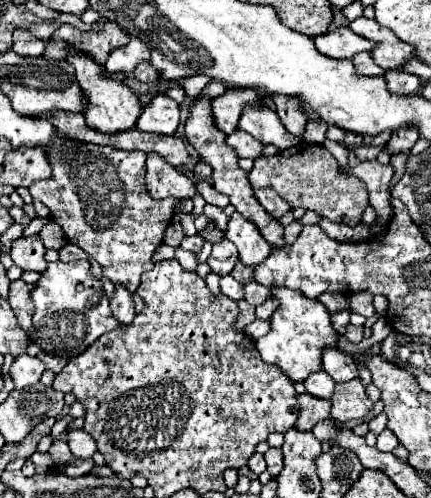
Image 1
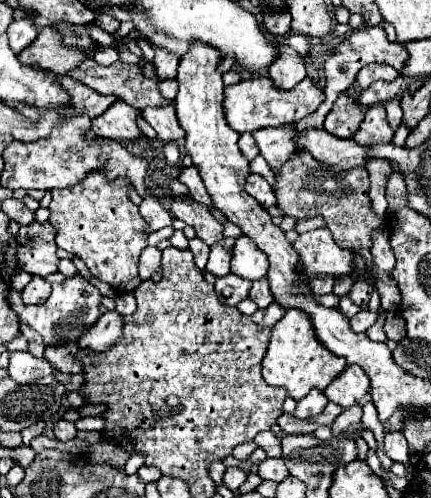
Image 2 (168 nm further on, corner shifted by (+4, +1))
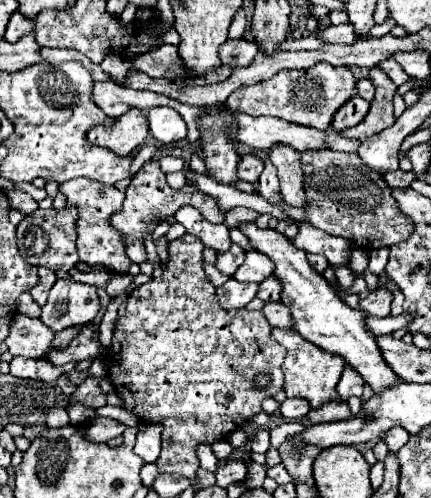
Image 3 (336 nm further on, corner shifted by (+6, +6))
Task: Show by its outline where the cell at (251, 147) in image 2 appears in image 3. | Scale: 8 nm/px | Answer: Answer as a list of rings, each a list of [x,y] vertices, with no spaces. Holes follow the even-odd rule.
[[[268,158],[264,160],[264,172],[262,172],[260,180],[258,180],[258,186],[260,186],[258,192],[260,192],[262,196],[266,196],[266,200],[270,200],[272,204],[278,200],[278,192],[280,192],[280,188],[278,188],[276,168],[270,164]]]

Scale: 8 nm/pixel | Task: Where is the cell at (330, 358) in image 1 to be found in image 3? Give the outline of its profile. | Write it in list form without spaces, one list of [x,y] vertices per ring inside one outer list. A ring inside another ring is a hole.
[[[344,366],[342,378],[338,382],[338,394],[342,400],[348,400],[350,396],[362,396],[364,388],[364,378],[350,366]]]

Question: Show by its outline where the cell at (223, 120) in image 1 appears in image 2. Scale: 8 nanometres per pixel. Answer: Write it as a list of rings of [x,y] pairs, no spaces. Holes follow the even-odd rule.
[[[266,75],[244,79],[236,85],[226,87],[224,91],[226,91],[226,99],[224,99],[226,121],[238,133],[246,133],[246,131],[252,133],[262,127],[294,125],[294,123],[306,119],[308,115],[312,115],[324,101],[324,91],[310,77],[306,77],[306,81],[300,81],[294,89],[288,89],[288,91],[274,89],[274,83]]]

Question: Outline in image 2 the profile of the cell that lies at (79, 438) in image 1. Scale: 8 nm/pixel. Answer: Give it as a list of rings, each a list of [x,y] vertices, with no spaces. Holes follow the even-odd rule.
[[[58,419],[56,423],[54,423],[54,437],[58,439],[58,441],[70,441],[70,439],[74,439],[76,437],[76,427],[74,427],[74,423],[70,423],[70,421],[64,421],[64,419]]]

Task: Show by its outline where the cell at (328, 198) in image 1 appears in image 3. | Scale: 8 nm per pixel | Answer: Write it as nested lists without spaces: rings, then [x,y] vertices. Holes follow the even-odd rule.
[[[308,150],[300,154],[300,164],[304,170],[304,212],[308,222],[316,228],[332,236],[342,236],[358,248],[368,250],[392,246],[410,236],[412,222],[404,218],[400,208],[396,208],[388,184],[384,178],[376,176],[376,172],[372,172],[358,154]]]

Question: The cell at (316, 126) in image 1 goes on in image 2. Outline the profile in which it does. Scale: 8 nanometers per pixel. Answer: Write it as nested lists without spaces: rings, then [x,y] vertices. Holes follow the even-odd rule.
[[[368,27],[364,31],[358,31],[358,35],[350,35],[348,39],[344,39],[334,55],[330,55],[324,63],[324,73],[326,73],[326,89],[324,89],[324,95],[326,95],[326,101],[316,109],[314,115],[310,115],[306,121],[298,123],[298,129],[308,129],[308,127],[322,127],[324,123],[324,117],[328,115],[328,111],[332,109],[336,97],[340,93],[344,93],[352,83],[354,83],[354,77],[358,75],[358,69],[362,69],[364,65],[370,65],[370,63],[388,63],[392,65],[396,71],[402,71],[402,65],[406,65],[406,47],[402,43],[390,43],[386,39],[386,31],[382,27]]]

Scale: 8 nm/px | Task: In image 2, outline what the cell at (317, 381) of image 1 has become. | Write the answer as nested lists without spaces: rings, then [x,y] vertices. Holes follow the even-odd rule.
[[[314,389],[314,391],[310,391],[304,399],[300,399],[300,401],[298,401],[296,411],[294,411],[292,415],[294,415],[294,417],[298,417],[298,419],[314,417],[314,415],[322,413],[322,409],[326,407],[326,403],[328,403],[326,395],[324,395],[322,391],[318,391],[318,389]]]

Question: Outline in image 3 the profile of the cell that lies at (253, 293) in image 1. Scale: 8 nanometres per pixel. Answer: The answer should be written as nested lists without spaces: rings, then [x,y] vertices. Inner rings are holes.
[[[270,276],[270,278],[266,278],[266,280],[260,282],[258,298],[262,302],[276,302],[276,300],[280,300],[280,284],[276,284],[274,276]]]

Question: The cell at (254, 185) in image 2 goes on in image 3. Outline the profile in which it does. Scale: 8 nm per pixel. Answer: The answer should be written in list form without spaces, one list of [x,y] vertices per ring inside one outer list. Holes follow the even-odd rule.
[[[248,154],[248,156],[242,156],[240,158],[240,170],[238,170],[238,178],[244,180],[244,182],[250,182],[250,184],[256,184],[258,178],[260,178],[260,172],[262,172],[264,164],[260,158]]]

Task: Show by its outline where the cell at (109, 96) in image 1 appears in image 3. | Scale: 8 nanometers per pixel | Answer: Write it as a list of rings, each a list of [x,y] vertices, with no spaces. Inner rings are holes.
[[[130,108],[126,114],[112,118],[112,124],[98,124],[88,132],[92,144],[110,148],[118,156],[132,154],[148,136],[148,120],[140,108]]]

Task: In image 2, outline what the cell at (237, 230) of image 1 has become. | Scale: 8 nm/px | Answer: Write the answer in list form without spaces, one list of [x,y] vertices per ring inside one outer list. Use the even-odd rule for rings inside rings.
[[[246,235],[236,239],[234,257],[232,257],[232,273],[248,281],[262,279],[268,273],[266,255],[262,255],[262,251],[258,251],[254,241],[250,241]]]

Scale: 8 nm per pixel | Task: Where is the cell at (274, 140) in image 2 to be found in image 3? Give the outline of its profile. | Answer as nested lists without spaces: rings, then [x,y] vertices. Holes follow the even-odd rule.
[[[276,144],[270,148],[270,160],[278,168],[278,178],[280,178],[280,192],[284,200],[290,206],[304,206],[304,190],[302,190],[302,180],[304,172],[300,172],[300,156],[296,156],[296,150],[284,144]]]

